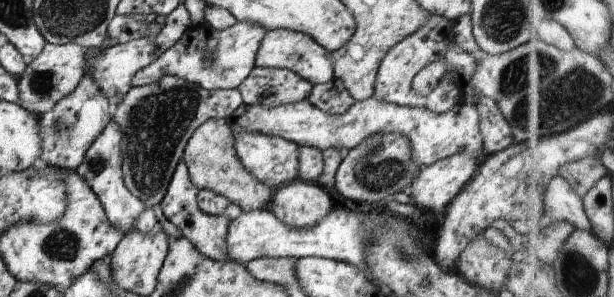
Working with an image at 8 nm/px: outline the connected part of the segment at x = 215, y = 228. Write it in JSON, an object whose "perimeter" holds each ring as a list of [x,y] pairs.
{"perimeter":[[[181,160],[175,168],[173,177],[166,189],[166,194],[161,200],[162,212],[166,218],[178,226],[182,235],[186,237],[205,257],[217,261],[232,261],[227,258],[225,240],[227,235],[226,217],[205,213],[197,204],[199,189],[189,177],[189,168]]]}

